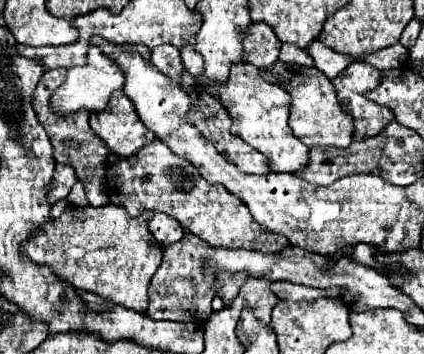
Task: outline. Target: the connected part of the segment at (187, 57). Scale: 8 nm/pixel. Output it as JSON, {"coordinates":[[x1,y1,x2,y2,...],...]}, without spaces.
{"coordinates":[[191,46,181,50,181,56,183,56,183,66,197,78,197,84,203,86,203,78,201,78,201,64,203,64,203,60,201,60,201,56,197,52,193,52]]}

